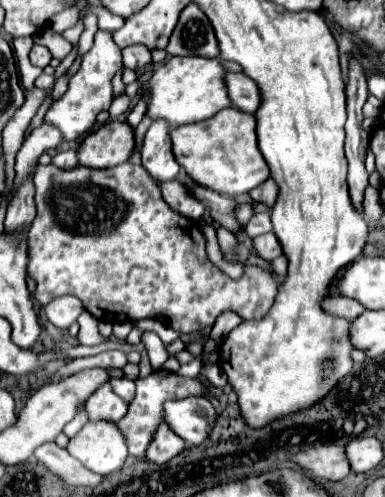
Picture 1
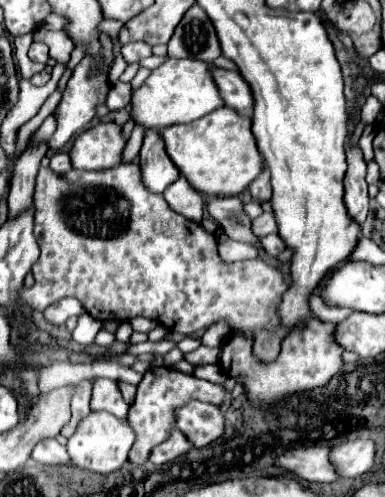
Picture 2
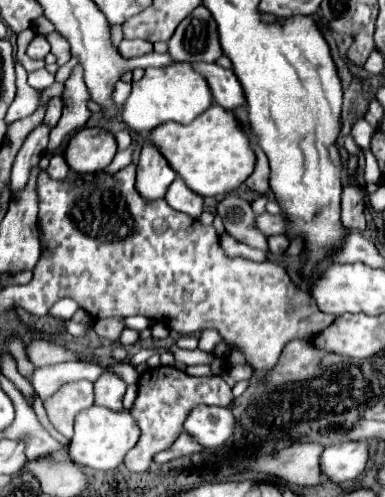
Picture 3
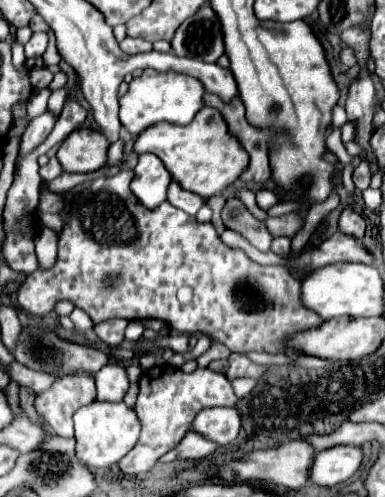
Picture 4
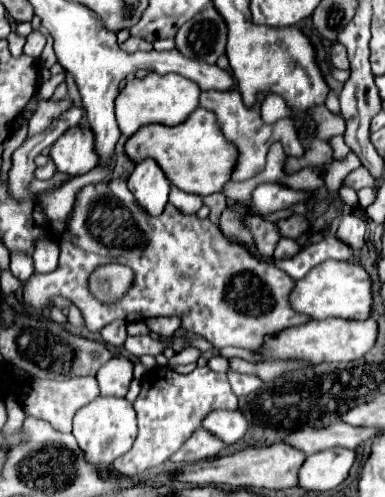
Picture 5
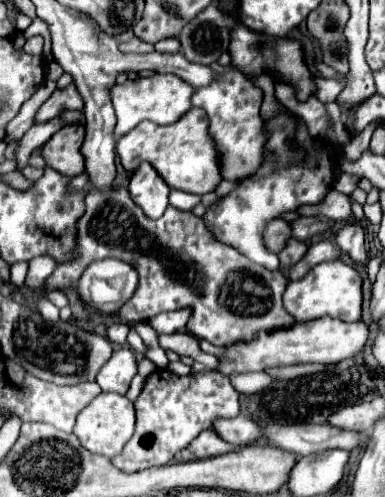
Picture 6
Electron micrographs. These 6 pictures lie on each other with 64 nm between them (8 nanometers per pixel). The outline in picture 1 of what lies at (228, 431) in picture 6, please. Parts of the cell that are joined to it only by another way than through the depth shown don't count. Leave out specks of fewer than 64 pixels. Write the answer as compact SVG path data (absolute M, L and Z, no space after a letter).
M186 396L184 400L164 402L164 420L186 444L202 444L208 438L208 424L216 410L204 396Z

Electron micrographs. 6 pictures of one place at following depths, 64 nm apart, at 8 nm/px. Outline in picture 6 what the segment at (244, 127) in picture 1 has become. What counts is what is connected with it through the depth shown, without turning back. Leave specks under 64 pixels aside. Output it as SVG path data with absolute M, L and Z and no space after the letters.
M200 108L188 110L178 122L170 126L140 122L138 128L132 128L132 132L118 140L116 152L126 170L134 172L142 162L150 162L170 188L190 194L202 196L214 192L222 182L220 150L208 132L208 116Z

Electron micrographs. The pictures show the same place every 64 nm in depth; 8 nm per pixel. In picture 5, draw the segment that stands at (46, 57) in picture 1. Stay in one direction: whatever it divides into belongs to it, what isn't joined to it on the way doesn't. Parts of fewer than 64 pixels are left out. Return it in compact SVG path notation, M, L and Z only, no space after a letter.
M32 32L26 40L26 46L24 46L24 54L26 56L32 56L32 58L40 58L42 50L44 50L44 44L46 44L46 38L40 34L40 32Z

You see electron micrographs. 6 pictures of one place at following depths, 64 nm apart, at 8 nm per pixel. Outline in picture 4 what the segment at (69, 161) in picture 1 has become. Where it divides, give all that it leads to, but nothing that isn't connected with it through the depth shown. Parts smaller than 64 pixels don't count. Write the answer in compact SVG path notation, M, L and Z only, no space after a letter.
M52 156L52 158L50 158L50 162L48 162L46 166L42 166L42 168L40 168L40 176L42 176L42 180L46 180L46 182L50 182L50 180L58 178L60 174L62 174L62 168L60 168L60 164L58 164L56 156Z

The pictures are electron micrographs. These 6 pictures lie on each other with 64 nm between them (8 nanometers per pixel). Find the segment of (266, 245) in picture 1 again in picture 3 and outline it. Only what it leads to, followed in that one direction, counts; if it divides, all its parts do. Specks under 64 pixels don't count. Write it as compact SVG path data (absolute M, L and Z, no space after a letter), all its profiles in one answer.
M282 234L282 236L270 236L268 238L268 252L272 254L282 254L286 248L288 248L290 240Z

